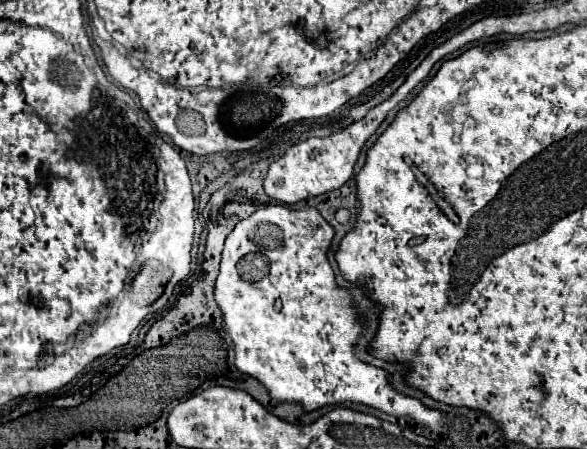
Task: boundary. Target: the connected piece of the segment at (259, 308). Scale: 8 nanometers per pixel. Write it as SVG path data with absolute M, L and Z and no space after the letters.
M263 206L259 208L257 212L253 212L249 218L245 220L239 220L237 226L233 228L233 232L227 236L225 240L225 248L223 248L223 256L221 256L221 274L217 276L217 284L215 284L215 300L223 312L223 320L225 320L225 330L229 332L229 336L233 338L235 342L235 366L257 378L261 384L267 386L269 394L277 400L285 400L285 402L299 402L303 404L303 408L307 412L311 410L317 410L321 406L331 406L331 404L339 404L339 402L361 402L365 406L373 406L385 414L391 414L391 416L411 416L419 422L423 422L425 426L431 426L435 432L445 432L447 428L447 418L443 412L439 410L429 410L425 408L419 400L415 398L409 398L409 396L403 396L403 394L397 394L389 382L387 382L387 372L383 372L381 368L375 368L375 366L369 366L369 364L363 364L361 360L355 358L353 354L353 344L355 340L361 336L361 330L363 330L363 324L357 322L357 316L355 316L355 310L351 308L351 296L349 292L345 290L339 290L335 286L335 274L331 270L331 264L327 260L327 252L329 246L331 246L331 238L333 238L333 228L325 222L325 218L315 210L315 208L301 208L301 210L289 210L287 206Z

